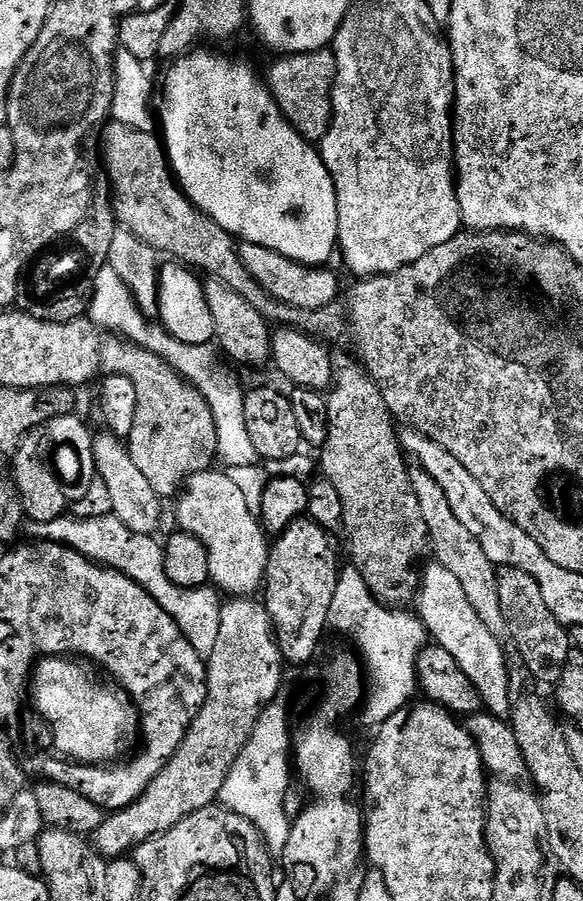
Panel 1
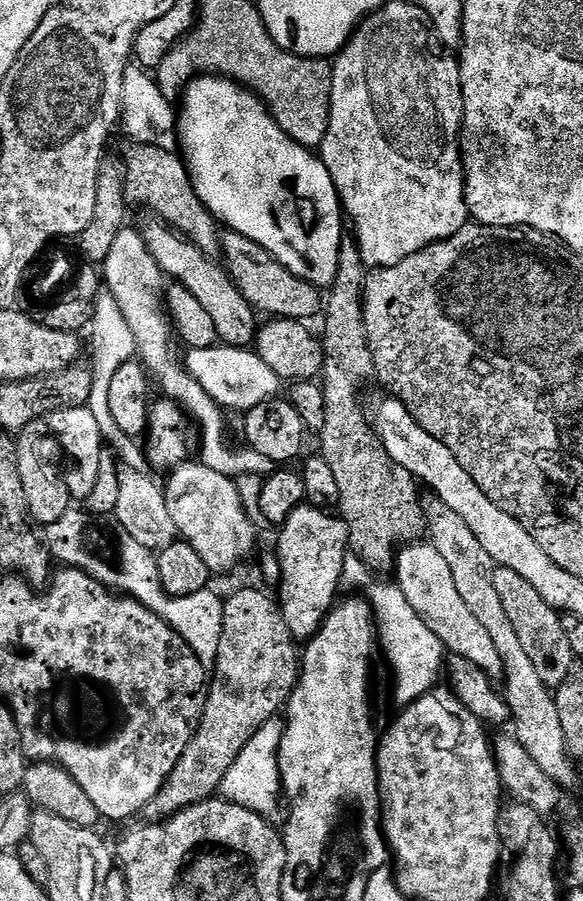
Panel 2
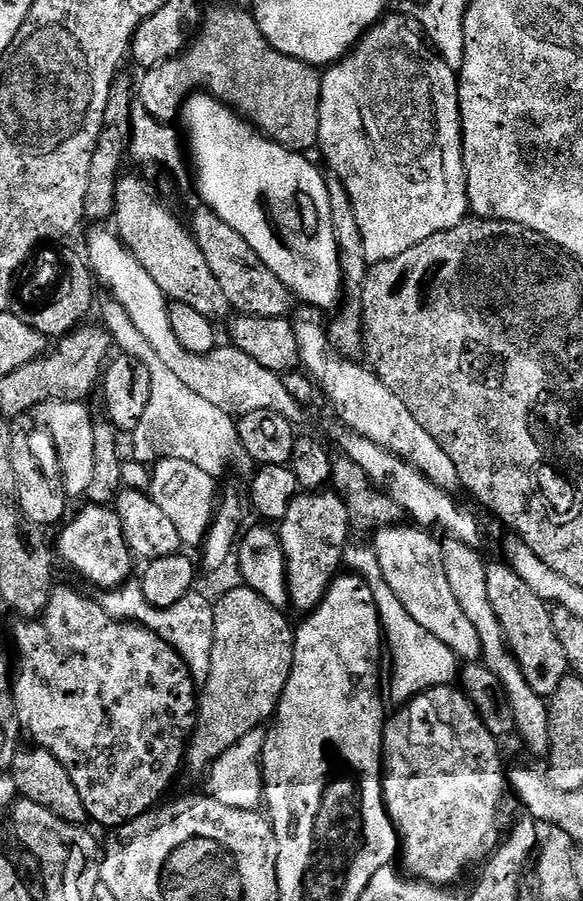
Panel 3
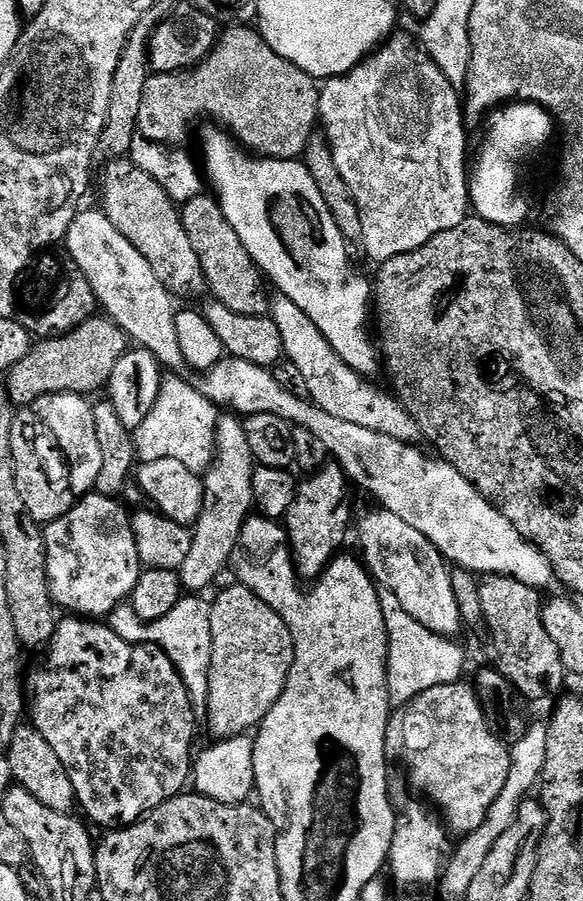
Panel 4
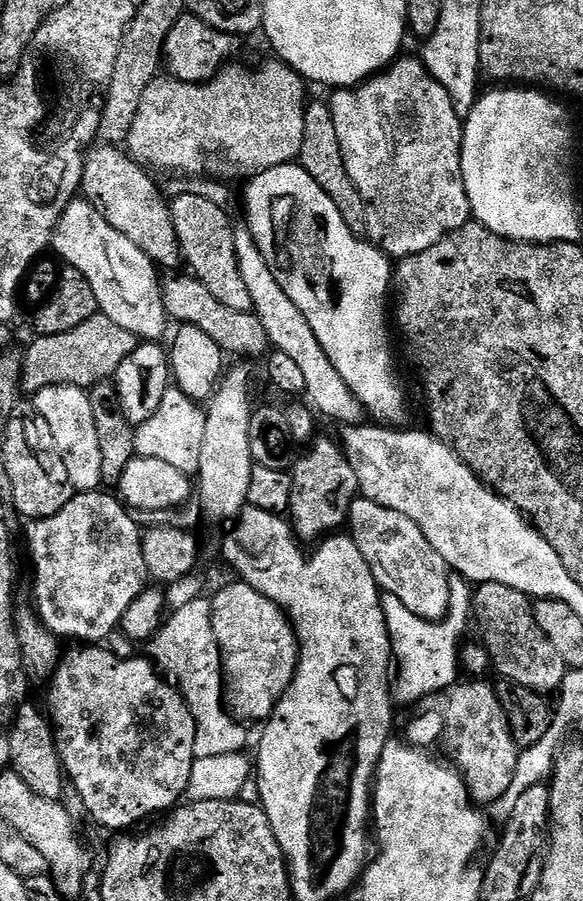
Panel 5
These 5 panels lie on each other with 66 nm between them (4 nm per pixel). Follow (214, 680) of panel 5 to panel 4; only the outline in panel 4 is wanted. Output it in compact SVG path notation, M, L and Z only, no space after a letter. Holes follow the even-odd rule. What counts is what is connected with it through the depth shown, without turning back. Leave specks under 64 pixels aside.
M196 594L185 595L166 614L166 618L151 622L132 622L127 635L136 642L147 642L161 648L174 662L182 682L192 699L192 706L197 710L207 709L208 691L210 690L210 666L212 665L212 635L210 634L211 603Z

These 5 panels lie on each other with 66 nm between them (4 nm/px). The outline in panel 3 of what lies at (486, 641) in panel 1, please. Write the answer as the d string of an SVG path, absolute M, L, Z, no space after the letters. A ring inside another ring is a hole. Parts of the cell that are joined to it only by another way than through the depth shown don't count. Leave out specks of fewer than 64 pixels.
M384 526L375 533L377 536L374 555L378 558L378 565L381 566L386 582L390 584L414 622L430 634L434 634L458 657L468 662L479 661L482 649L478 630L474 630L474 622L470 622L470 618L462 614L462 606L458 606L458 598L454 598L450 582L446 582L444 549L441 541L436 541L431 531L419 526L400 527Z

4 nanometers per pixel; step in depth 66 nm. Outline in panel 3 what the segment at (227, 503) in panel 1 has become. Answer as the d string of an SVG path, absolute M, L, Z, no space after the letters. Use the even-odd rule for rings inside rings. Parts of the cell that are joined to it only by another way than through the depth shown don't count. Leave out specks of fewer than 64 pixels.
M159 459L155 462L151 473L151 498L162 506L162 510L168 515L170 522L174 522L174 526L178 526L181 545L203 545L213 517L216 515L218 480L188 461Z

